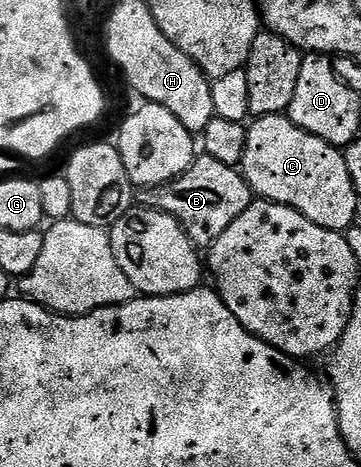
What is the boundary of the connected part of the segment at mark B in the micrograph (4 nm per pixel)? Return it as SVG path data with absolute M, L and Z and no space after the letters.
M204 154L198 155L193 165L186 172L174 178L168 184L148 189L144 193L144 203L150 208L158 208L174 216L183 226L183 230L197 245L198 249L208 249L247 210L255 197L244 176L237 168L227 166L223 162L215 162L215 158Z

